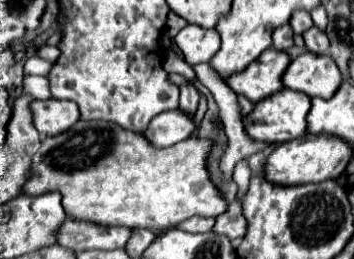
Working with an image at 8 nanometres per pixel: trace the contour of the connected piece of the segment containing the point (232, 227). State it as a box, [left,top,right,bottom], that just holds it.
[213,199,247,239]

